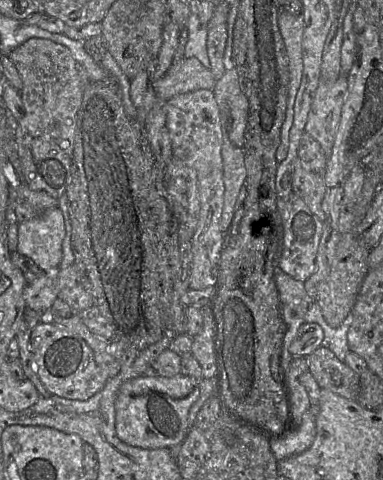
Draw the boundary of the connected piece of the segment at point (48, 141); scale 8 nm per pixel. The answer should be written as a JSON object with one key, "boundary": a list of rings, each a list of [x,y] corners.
{"boundary":[[[30,38],[15,48],[8,58],[22,80],[19,92],[25,113],[16,122],[13,133],[22,179],[31,190],[59,199],[70,179],[76,118],[84,81],[69,50],[49,39]]]}

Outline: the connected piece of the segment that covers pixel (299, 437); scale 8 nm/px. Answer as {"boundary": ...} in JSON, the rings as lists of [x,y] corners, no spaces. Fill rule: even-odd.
{"boundary":[[[318,404],[311,405],[299,426],[290,427],[279,436],[269,436],[270,448],[277,461],[298,455],[312,445],[316,435],[315,421],[318,412]]]}

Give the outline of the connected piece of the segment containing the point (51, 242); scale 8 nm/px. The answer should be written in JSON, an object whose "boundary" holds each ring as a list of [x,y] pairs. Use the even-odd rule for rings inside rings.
{"boundary":[[[59,207],[49,208],[38,217],[18,224],[16,251],[27,256],[44,272],[59,268],[65,225]]]}

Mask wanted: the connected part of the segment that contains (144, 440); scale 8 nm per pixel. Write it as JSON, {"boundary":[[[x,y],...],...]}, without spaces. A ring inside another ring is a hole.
{"boundary":[[[183,374],[173,377],[140,376],[124,382],[115,399],[115,428],[124,443],[170,449],[181,444],[189,429],[189,410],[200,393],[199,381]]]}

